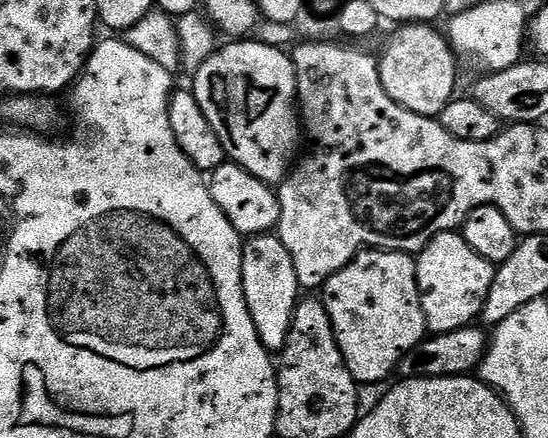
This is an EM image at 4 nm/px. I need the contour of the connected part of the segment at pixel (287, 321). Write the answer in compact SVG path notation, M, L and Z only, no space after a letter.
M272 232L249 237L243 243L243 248L242 280L250 320L254 320L254 328L269 352L283 351L296 304L302 297L302 287L294 272L294 260L290 260L286 244L282 244L280 237Z

